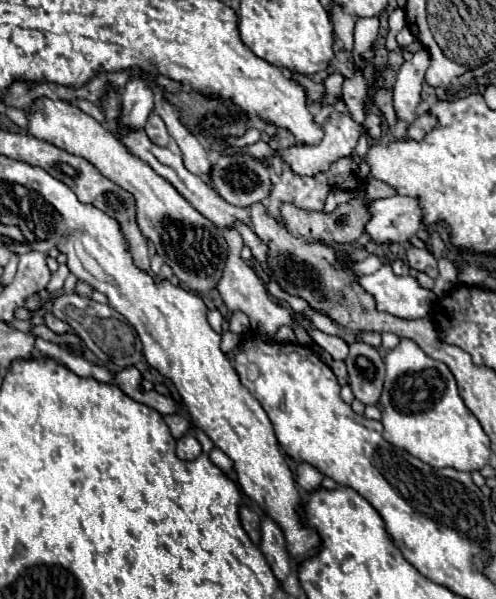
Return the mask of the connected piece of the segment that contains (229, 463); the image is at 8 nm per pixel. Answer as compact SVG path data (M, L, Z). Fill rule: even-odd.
M213 448L213 450L209 452L209 458L211 458L211 462L215 462L225 474L233 474L233 460L231 460L223 450Z

